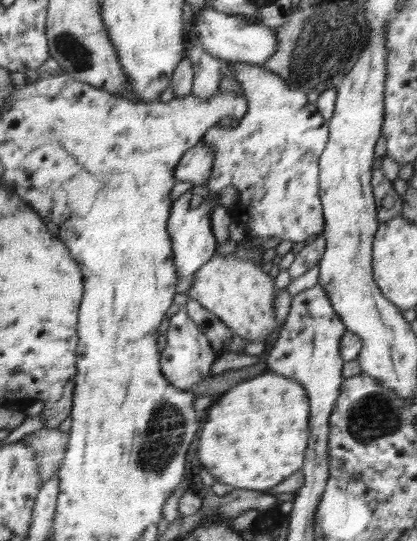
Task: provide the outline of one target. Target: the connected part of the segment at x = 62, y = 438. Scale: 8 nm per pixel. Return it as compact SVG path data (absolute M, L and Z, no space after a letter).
M59 427L57 429L43 428L23 436L20 441L29 443L29 447L36 449L41 481L45 483L61 467L69 441L69 431L61 431Z

